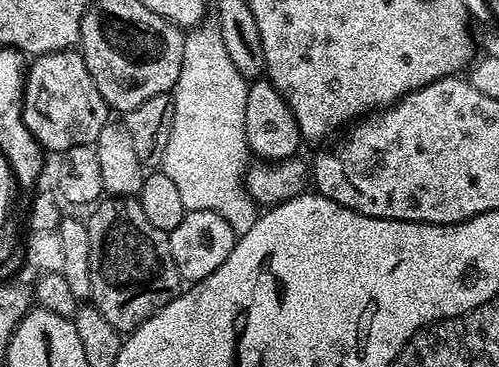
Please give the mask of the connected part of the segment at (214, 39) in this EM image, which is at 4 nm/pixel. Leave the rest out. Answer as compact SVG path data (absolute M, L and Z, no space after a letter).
M205 24L185 33L183 67L171 90L171 139L167 139L167 151L163 151L159 169L174 181L186 211L215 211L240 235L251 231L259 216L259 206L245 188L247 162L251 157L245 138L249 85L235 71L235 63L231 63L231 55L223 47L221 30L216 24Z

